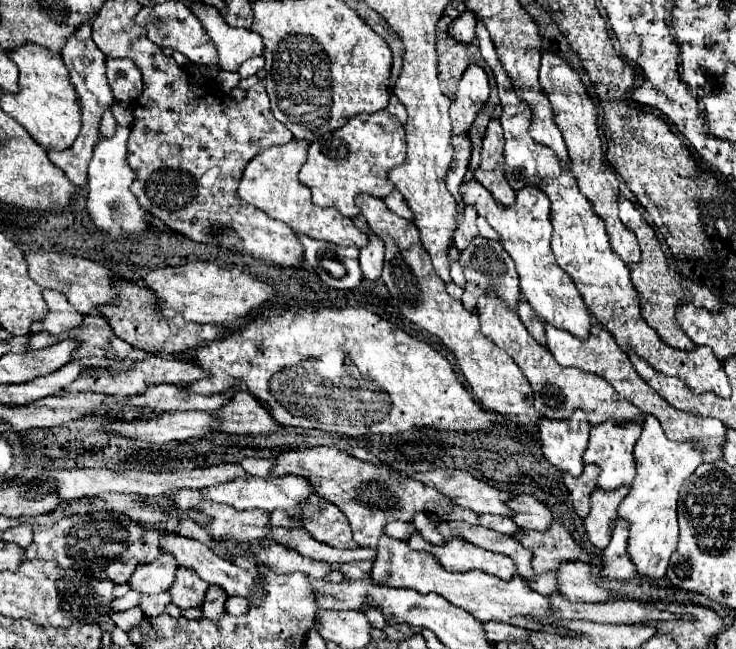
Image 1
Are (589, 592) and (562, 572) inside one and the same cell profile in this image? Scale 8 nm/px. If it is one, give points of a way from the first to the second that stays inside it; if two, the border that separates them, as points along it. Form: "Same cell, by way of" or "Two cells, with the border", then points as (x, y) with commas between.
Same cell, by way of (585, 588)

